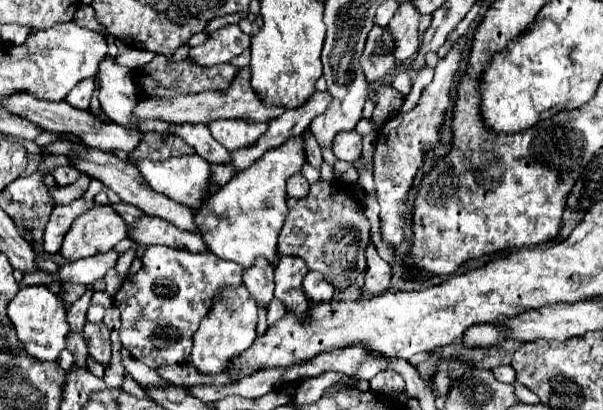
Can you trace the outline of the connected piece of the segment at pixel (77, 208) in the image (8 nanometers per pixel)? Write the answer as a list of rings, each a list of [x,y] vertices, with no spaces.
[[[93,179],[87,193],[81,199],[75,199],[71,205],[59,205],[59,207],[53,209],[51,219],[49,219],[49,223],[45,227],[45,233],[43,233],[43,251],[45,253],[49,253],[49,255],[59,253],[63,237],[69,231],[71,223],[75,221],[75,217],[79,217],[81,213],[85,213],[87,209],[93,207],[93,197],[101,189],[105,189],[105,185]]]

